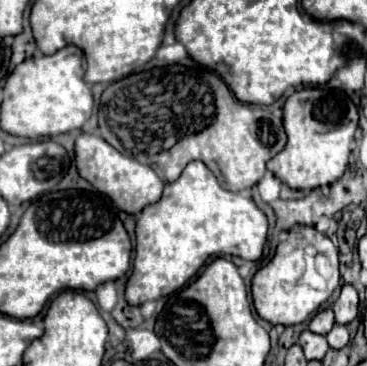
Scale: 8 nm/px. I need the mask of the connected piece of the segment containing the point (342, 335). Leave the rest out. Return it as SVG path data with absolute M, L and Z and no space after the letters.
M335 324L333 330L325 336L327 342L329 342L329 348L333 350L341 350L347 346L349 342L349 332L347 332L347 326L341 326L341 324Z

